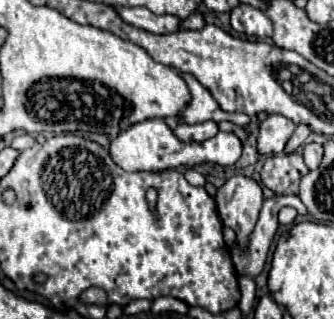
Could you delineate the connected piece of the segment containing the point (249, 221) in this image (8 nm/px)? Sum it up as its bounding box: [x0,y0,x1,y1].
[214,174,264,248]

